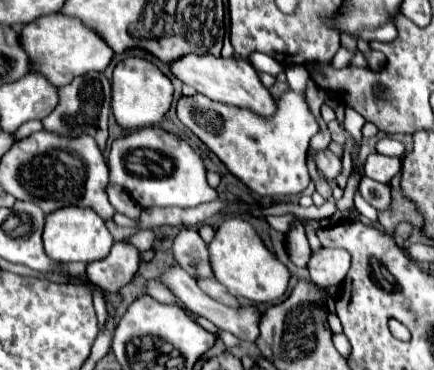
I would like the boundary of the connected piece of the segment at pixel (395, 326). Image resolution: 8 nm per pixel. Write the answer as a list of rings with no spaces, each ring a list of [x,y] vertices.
[[[392,318],[388,322],[389,329],[392,335],[402,341],[409,341],[411,338],[410,331],[398,320]]]

